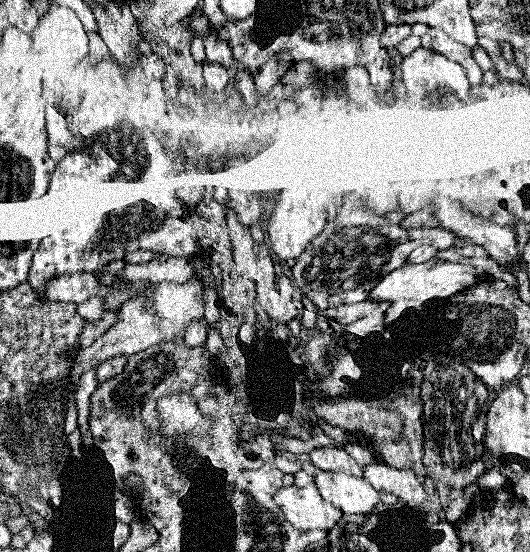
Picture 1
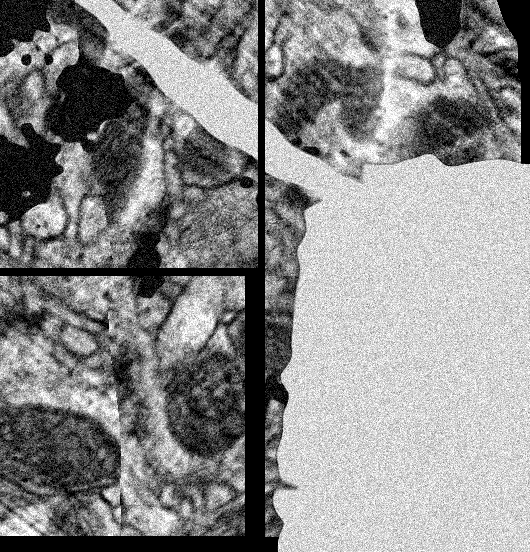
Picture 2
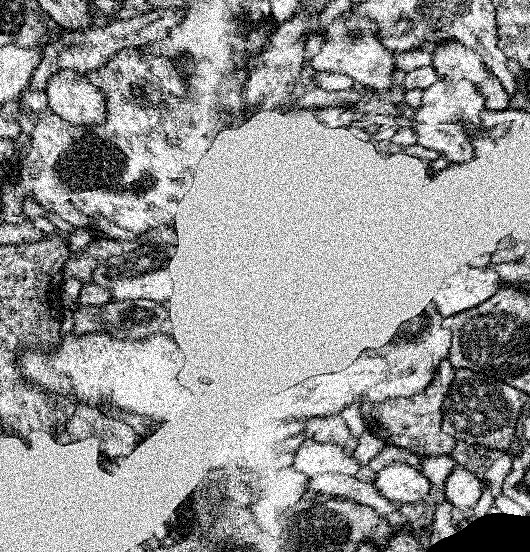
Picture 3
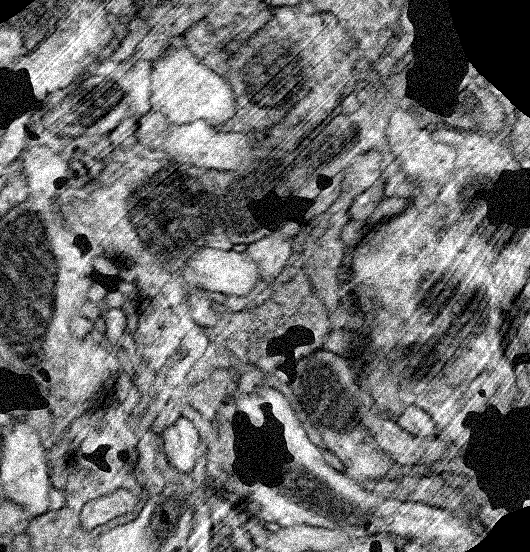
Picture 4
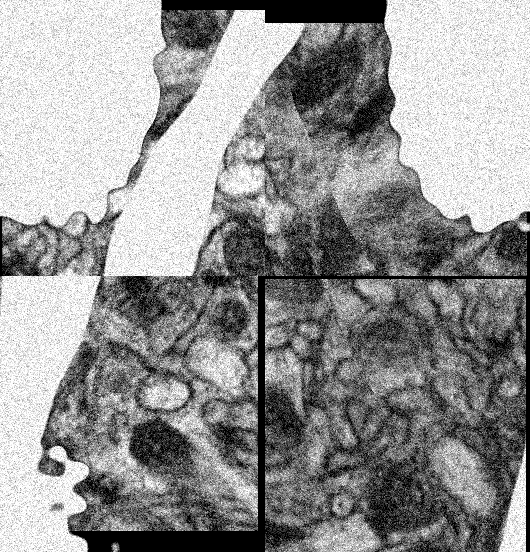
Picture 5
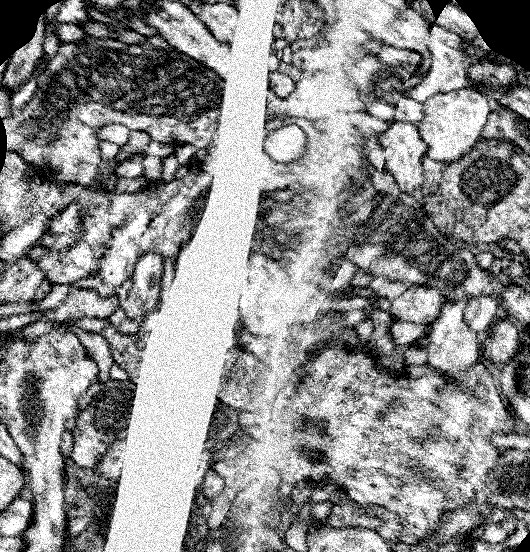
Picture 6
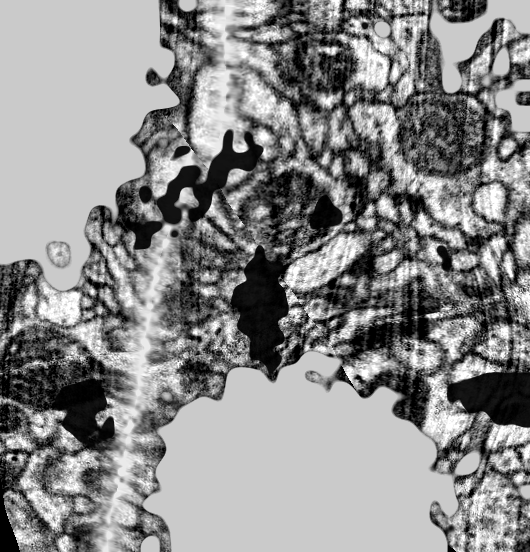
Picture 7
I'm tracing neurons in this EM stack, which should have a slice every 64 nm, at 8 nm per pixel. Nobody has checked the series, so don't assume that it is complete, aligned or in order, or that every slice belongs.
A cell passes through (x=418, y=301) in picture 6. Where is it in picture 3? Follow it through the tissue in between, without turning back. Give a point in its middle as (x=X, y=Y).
(x=331, y=429)

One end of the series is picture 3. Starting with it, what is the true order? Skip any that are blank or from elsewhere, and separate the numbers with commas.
3, 5, 1, 7, 2, 4, 6

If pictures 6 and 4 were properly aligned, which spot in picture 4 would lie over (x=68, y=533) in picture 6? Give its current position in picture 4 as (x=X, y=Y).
(x=458, y=509)

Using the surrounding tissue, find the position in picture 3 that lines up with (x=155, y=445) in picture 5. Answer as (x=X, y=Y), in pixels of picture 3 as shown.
(x=88, y=171)

